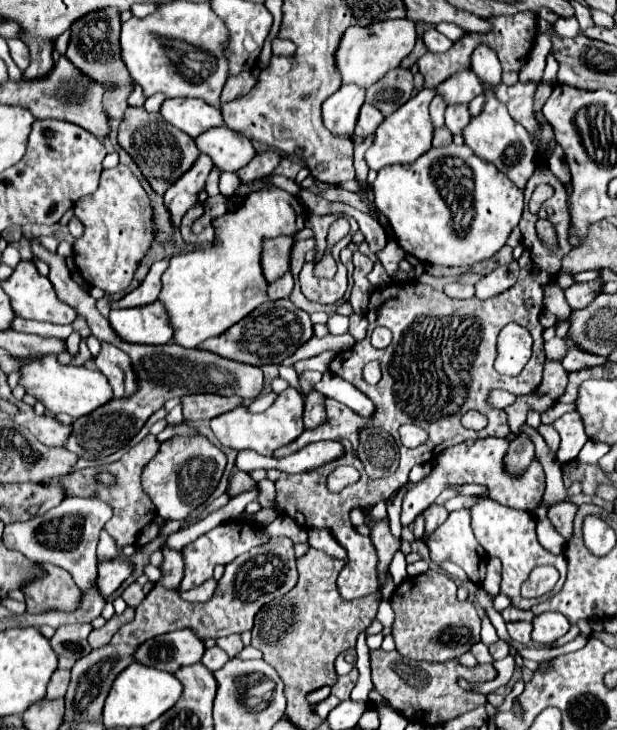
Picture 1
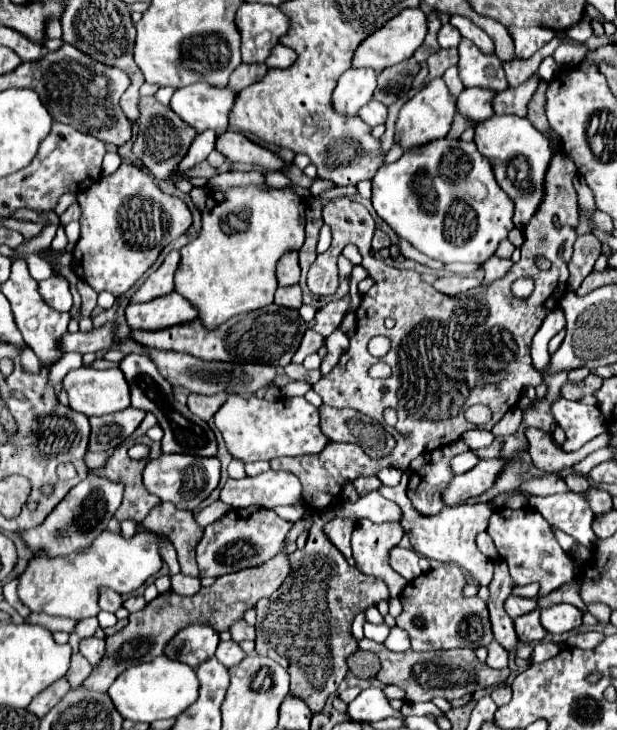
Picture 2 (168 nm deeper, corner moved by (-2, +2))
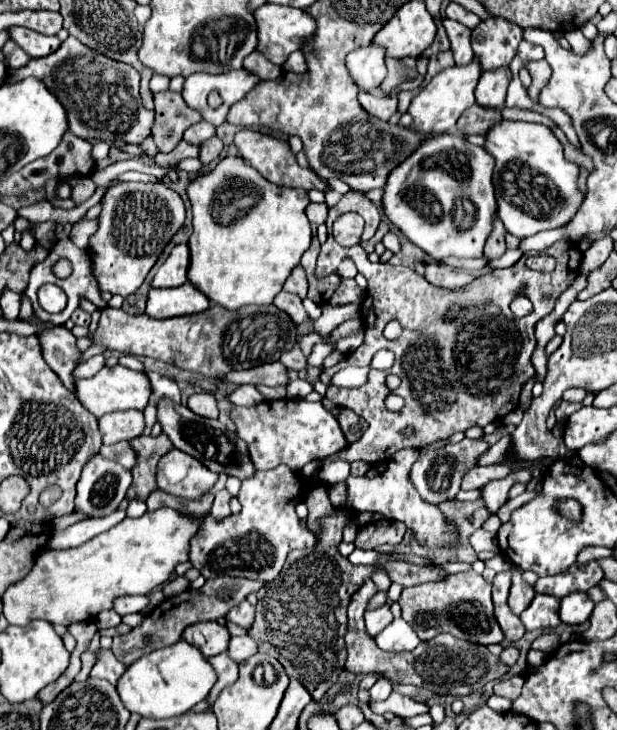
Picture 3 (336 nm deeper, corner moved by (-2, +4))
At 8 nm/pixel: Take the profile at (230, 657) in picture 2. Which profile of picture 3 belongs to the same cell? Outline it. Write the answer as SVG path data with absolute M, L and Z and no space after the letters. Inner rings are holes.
M243 635L243 637L231 637L227 653L231 655L231 659L233 659L235 663L243 663L245 659L249 659L251 655L257 653L257 643L255 643L249 635Z

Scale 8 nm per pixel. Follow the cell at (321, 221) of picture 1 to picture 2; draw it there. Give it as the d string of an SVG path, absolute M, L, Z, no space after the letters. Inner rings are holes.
M555 153L553 161L551 161L551 167L547 171L547 195L543 199L543 207L539 207L539 211L535 213L535 219L525 227L525 243L521 247L521 261L515 263L511 267L511 271L505 277L497 279L495 283L491 283L491 285L479 285L479 287L475 287L471 291L459 293L457 297L449 297L449 295L443 295L443 293L435 291L435 287L429 285L429 283L425 283L421 279L421 275L417 271L413 271L413 269L397 269L393 265L387 265L383 259L371 257L371 241L373 231L375 231L375 221L373 221L373 217L369 215L369 211L361 203L355 203L355 201L351 201L347 197L341 197L341 199L329 201L323 207L323 221L331 227L333 241L331 241L331 247L325 253L317 255L315 263L309 269L307 285L309 285L311 293L315 293L315 296L322 297L333 295L337 291L339 285L338 257L344 247L349 245L349 243L353 243L359 249L359 253L363 257L363 267L369 271L369 277L375 283L367 291L367 297L363 297L361 307L357 311L357 333L355 333L355 337L351 337L349 349L343 353L343 357L335 365L335 369L327 377L321 377L313 385L313 389L321 395L321 399L323 399L325 405L351 407L351 409L357 409L357 411L361 411L361 413L377 419L379 423L383 423L383 411L387 407L395 409L397 411L397 427L393 427L391 435L397 437L397 445L395 445L395 449L393 449L393 453L389 457L381 457L378 459L371 459L367 455L365 457L365 451L359 445L349 445L349 443L329 443L323 449L323 453L319 453L319 455L273 459L271 461L271 467L275 471L289 471L289 473L293 473L293 475L299 477L299 481L303 485L303 499L305 499L305 503L309 507L319 509L319 511L325 509L325 507L329 507L329 505L335 507L337 501L339 501L339 495L341 495L341 491L345 487L345 483L355 481L355 477L359 477L359 475L377 475L377 471L381 467L407 469L409 463L415 457L457 441L465 431L469 431L469 429L475 427L475 425L471 425L463 417L463 413L465 413L463 409L467 409L467 407L475 405L475 403L489 405L493 417L485 425L485 429L491 429L511 407L515 407L515 403L525 393L527 387L531 387L531 385L537 387L537 385L543 383L543 375L539 371L535 371L533 365L531 365L529 345L531 345L531 339L533 339L535 331L543 323L543 319L559 305L557 291L567 291L567 279L569 279L567 263L571 261L573 243L577 239L577 233L571 233L571 231L577 231L577 227L579 227L577 193L573 189L573 177L575 177L575 173L577 173L577 167L571 161L571 157L565 155L565 153ZM553 219L559 219L561 231L555 229ZM559 245L565 245L563 259L559 259L559 255L557 255L559 253ZM535 255L547 255L547 259L553 263L551 269L549 271L537 269ZM517 277L531 277L531 279L535 279L535 291L533 291L533 295L527 301L515 299L511 295L511 291L509 291L511 283ZM387 317L393 317L397 321L397 325L393 329L387 329L383 325L383 321ZM375 335L387 335L391 339L391 343L393 343L391 345L391 351L383 358L373 357L367 351L367 343ZM473 347L475 347L475 351L473 351ZM479 353L481 353L481 375L479 375ZM378 361L389 363L391 369L393 369L393 375L389 379L385 379L385 381L373 381L369 377L369 373L367 373L369 367ZM351 381L353 381L353 393L355 395L349 395L349 383ZM383 387L387 387L387 389L383 391ZM399 431L401 433L407 433L409 439L399 439Z

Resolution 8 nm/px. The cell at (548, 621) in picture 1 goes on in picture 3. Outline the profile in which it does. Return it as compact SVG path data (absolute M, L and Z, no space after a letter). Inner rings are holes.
M569 593L561 599L559 605L559 619L565 625L579 625L585 623L593 611L593 601L589 601L587 593Z

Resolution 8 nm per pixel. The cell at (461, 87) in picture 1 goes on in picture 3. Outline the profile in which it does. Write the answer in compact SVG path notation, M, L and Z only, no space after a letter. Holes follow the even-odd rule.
M503 17L481 21L471 35L473 55L479 57L481 69L493 71L499 67L507 67L523 39L521 33L521 27Z

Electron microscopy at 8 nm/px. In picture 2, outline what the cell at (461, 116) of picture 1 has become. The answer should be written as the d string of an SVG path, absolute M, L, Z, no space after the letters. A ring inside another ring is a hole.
M471 87L471 89L463 89L459 99L457 99L457 107L461 115L467 115L467 119L475 119L475 123L489 119L495 111L493 111L493 97L497 93L493 89L485 89L485 87Z

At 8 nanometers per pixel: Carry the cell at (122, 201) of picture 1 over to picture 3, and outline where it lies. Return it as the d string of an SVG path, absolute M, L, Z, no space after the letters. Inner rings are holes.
M113 181L101 199L99 227L89 239L89 259L99 289L121 297L135 293L183 221L185 203L165 183Z

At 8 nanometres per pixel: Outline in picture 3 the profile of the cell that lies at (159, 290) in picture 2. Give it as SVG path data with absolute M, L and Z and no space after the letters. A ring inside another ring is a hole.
M187 243L175 245L171 255L165 259L165 263L155 273L151 287L179 287L187 283L187 267L189 267L189 247Z

